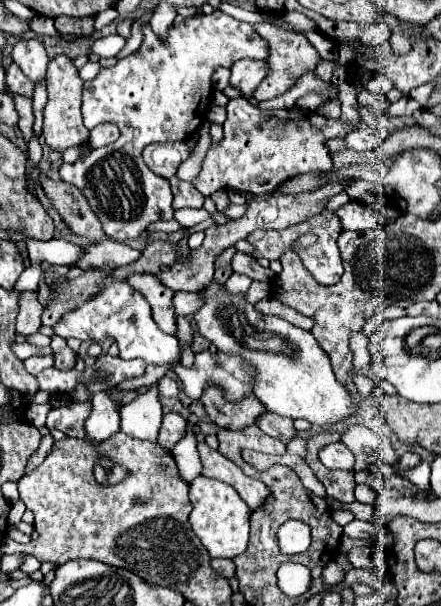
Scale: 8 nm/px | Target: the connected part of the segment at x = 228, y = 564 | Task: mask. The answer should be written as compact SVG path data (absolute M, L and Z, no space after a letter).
M212 559L212 567L222 575L222 577L234 577L234 561L232 559Z

